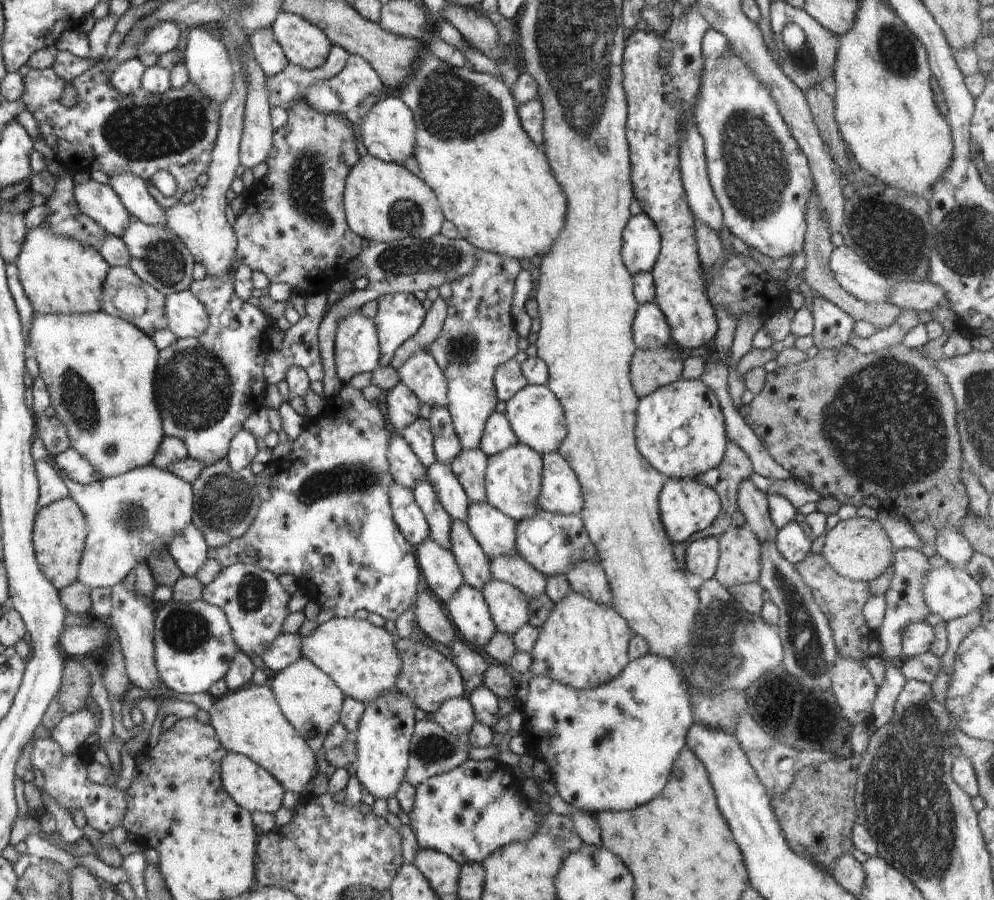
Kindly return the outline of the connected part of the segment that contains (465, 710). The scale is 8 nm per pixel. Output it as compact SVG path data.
M464 696L442 702L442 706L434 713L434 720L447 733L467 739L476 717L469 699Z

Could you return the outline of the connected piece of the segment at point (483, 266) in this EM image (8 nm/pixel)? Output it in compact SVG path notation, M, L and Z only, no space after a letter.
M476 249L476 264L474 264L472 274L451 282L452 296L450 296L442 332L430 344L428 350L448 382L447 409L452 417L452 424L462 450L474 450L480 446L486 421L496 410L498 398L493 381L496 369L500 364L512 360L518 351L519 336L512 314L512 300L516 276L521 270L519 260Z

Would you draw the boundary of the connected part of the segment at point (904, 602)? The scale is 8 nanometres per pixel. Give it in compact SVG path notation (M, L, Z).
M902 547L897 549L894 554L894 575L891 579L888 590L884 596L885 612L882 620L882 626L879 631L879 642L882 645L882 651L879 656L886 662L899 663L903 656L902 652L902 633L907 626L915 622L923 621L928 614L930 608L924 602L924 592L922 592L922 584L924 584L924 576L928 574L928 570L932 570L927 557L922 551L912 548Z

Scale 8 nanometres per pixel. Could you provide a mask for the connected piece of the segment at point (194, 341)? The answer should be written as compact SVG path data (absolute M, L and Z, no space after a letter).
M232 274L193 280L189 291L204 305L209 325L202 336L176 339L174 344L159 351L154 373L154 400L162 419L164 435L181 440L186 446L188 457L207 467L227 458L230 441L241 431L244 421L264 406L268 382L263 368L269 352L274 350L270 334L277 325L256 306L238 298L234 292Z

